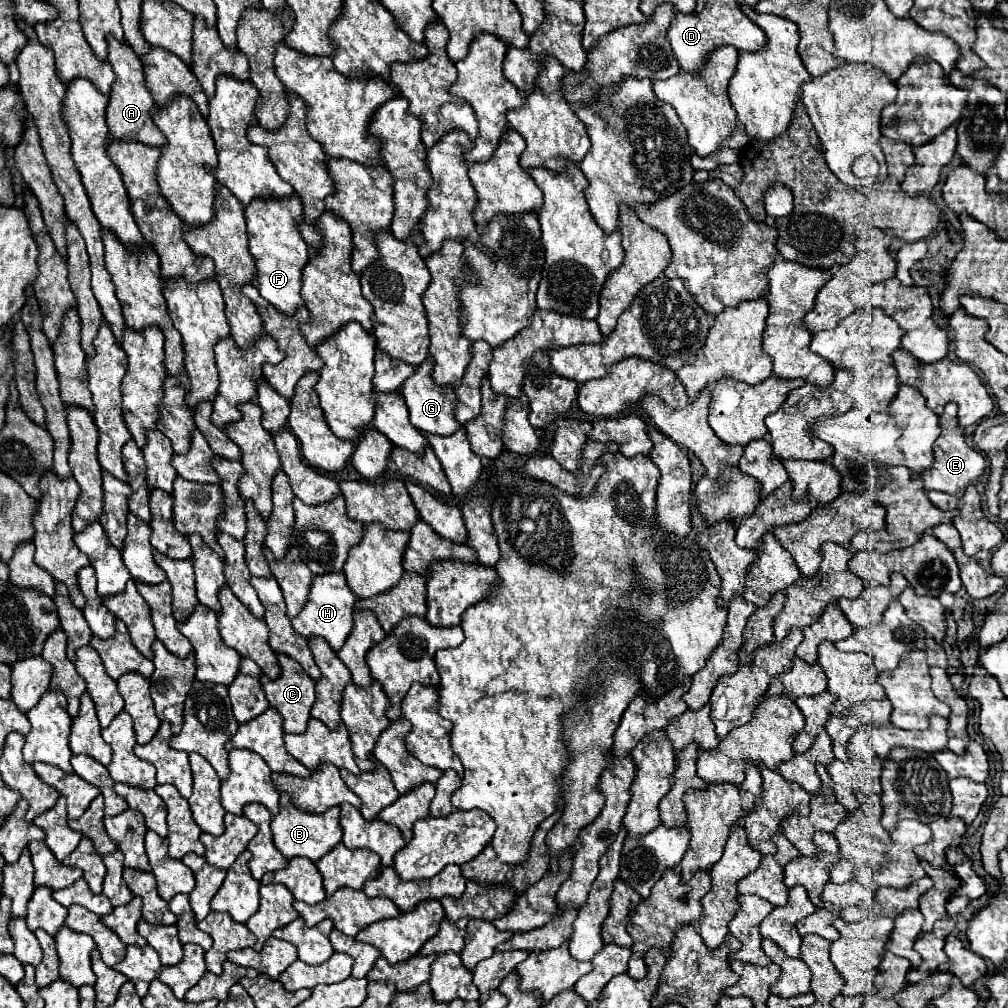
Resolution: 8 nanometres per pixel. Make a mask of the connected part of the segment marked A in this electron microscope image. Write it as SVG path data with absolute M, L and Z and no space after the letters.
M109 38L109 58L107 60L113 66L113 72L117 76L111 86L111 96L109 96L109 106L107 106L107 126L111 130L111 136L115 140L135 140L135 142L163 148L165 138L153 122L153 112L157 110L157 104L153 100L153 94L147 90L141 60L135 56L135 52L131 50L129 44L117 42L115 38Z

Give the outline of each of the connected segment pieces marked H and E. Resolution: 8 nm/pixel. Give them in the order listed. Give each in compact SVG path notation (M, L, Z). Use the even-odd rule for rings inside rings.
M323 574L323 576L315 576L313 586L311 586L311 594L309 594L309 602L305 604L305 608L301 610L301 614L293 620L293 628L305 638L309 640L311 636L319 636L323 638L335 652L339 652L339 648L343 646L343 642L347 640L347 636L353 630L353 608L355 608L355 594L351 594L351 588L347 586L343 574Z
M953 402L945 406L943 414L939 416L939 424L941 424L941 436L933 444L935 462L927 472L921 474L921 480L923 480L925 490L939 490L939 492L951 494L955 498L961 498L965 488L969 484L975 484L985 474L987 462L985 462L983 454L979 454L975 448L967 446L967 442L963 438L963 430L957 424L957 408Z

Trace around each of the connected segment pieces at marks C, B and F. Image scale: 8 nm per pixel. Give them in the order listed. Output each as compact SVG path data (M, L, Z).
M279 656L281 676L269 680L261 676L261 684L269 704L283 716L283 730L287 734L303 734L311 706L315 702L315 682L289 656Z
M281 796L279 804L279 814L271 820L271 830L273 830L273 842L277 850L289 860L295 856L305 856L311 862L317 862L323 858L327 852L331 852L339 842L341 842L341 824L339 824L339 808L329 808L323 814L305 814L297 810L289 796Z
M297 196L281 200L255 200L245 208L249 250L257 260L257 290L259 294L273 304L279 312L293 316L299 308L305 306L301 298L301 274L309 262L307 244L299 232L303 222L303 204Z

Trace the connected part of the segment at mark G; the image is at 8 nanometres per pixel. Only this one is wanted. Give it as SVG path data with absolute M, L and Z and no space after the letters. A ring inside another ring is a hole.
M425 360L421 366L417 366L415 374L403 384L403 398L411 414L411 424L417 426L423 432L437 434L437 436L451 436L455 430L461 428L461 424L455 420L455 406L457 406L457 396L453 388L449 386L439 386L431 378L433 374L433 360Z

